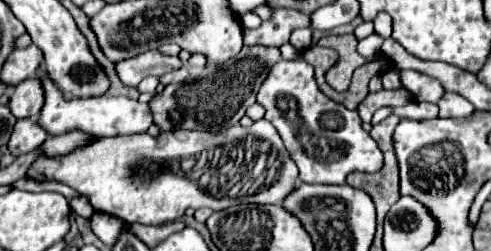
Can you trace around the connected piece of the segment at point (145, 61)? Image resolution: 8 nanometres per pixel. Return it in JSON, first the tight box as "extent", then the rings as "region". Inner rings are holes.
{"extent":[115,52,182,86],"region":[[[157,52],[139,54],[135,58],[123,60],[115,64],[117,76],[125,86],[137,86],[145,76],[153,75],[160,77],[163,72],[177,70],[182,62],[177,56],[159,56]]]}

